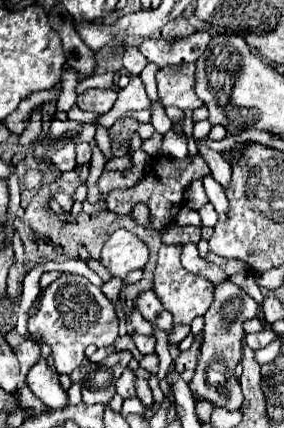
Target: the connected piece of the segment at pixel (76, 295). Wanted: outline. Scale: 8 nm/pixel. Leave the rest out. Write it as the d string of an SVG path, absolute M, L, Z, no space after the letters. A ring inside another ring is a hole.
M61 273L59 279L41 291L37 311L29 317L27 329L31 335L41 337L51 345L59 373L71 373L77 369L85 357L83 351L87 345L95 343L97 347L105 347L119 335L113 303L105 297L101 287L91 285L85 277L75 273Z

